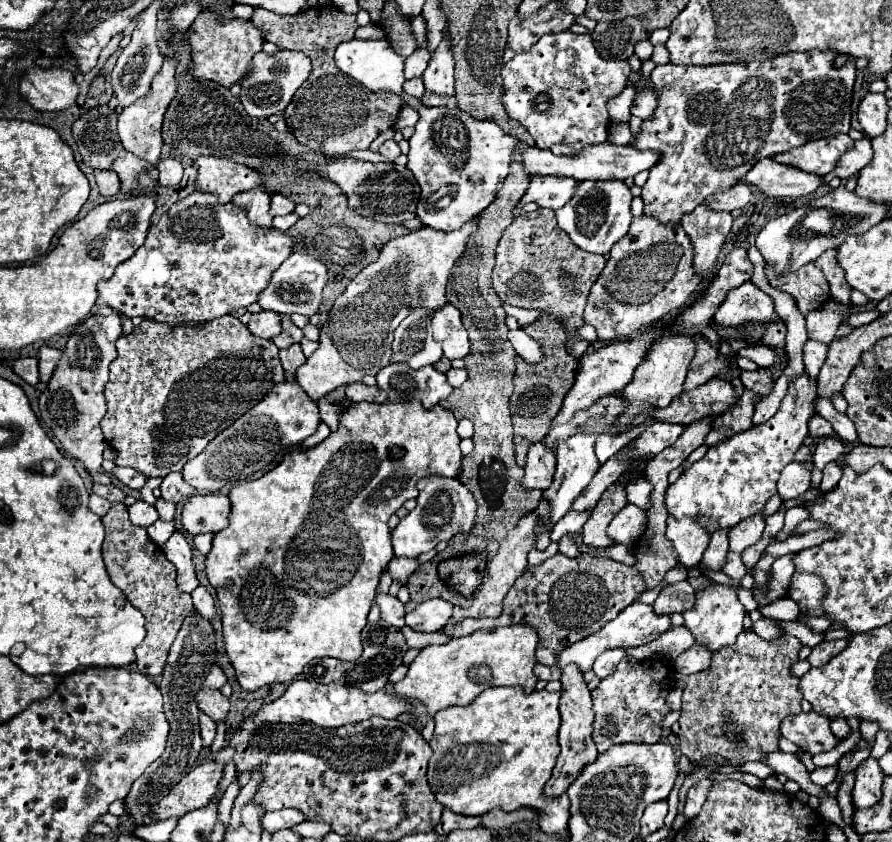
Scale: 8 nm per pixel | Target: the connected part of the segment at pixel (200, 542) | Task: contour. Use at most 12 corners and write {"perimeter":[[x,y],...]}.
{"perimeter":[[200,534],[194,538],[198,552],[208,554],[214,534]]}

